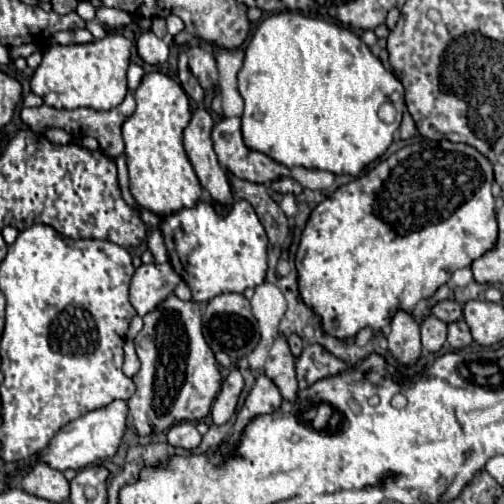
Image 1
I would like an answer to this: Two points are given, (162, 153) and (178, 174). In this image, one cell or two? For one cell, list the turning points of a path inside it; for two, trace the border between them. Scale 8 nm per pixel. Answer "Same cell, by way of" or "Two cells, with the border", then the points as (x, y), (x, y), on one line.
Same cell, by way of (172, 161)

